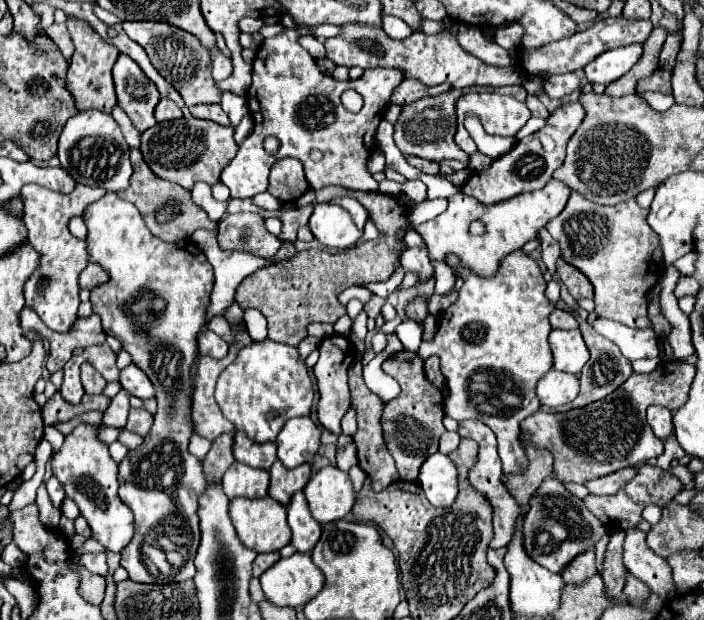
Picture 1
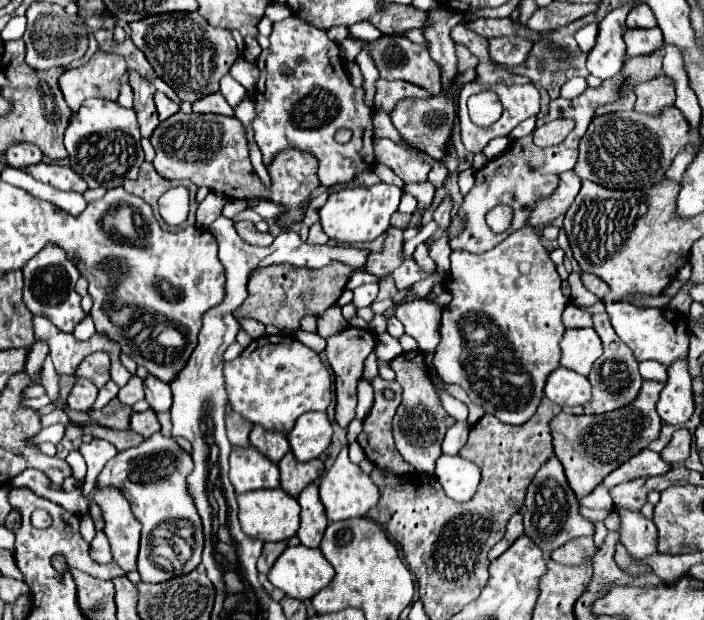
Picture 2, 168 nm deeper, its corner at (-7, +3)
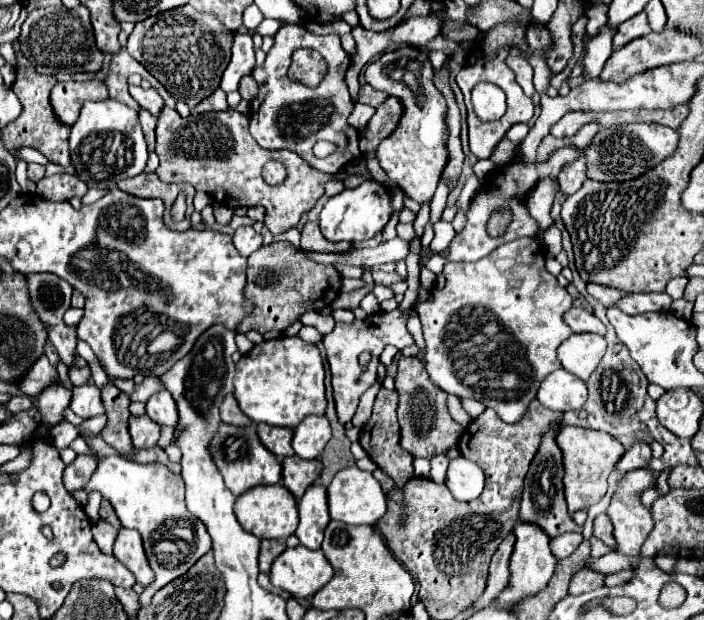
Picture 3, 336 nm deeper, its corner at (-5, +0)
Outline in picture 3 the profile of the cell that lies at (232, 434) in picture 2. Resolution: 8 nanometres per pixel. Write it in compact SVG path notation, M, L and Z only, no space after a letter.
M229 393L229 397L225 397L225 401L221 403L221 421L231 423L231 425L249 425L251 423L251 419L245 417L245 413L241 413L233 393Z

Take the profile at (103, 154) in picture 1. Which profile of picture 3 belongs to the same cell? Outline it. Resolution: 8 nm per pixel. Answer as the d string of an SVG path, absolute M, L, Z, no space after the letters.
M87 101L81 109L77 123L71 127L71 161L77 169L77 177L89 187L111 189L125 177L143 173L147 163L147 145L139 125L137 111L115 101Z

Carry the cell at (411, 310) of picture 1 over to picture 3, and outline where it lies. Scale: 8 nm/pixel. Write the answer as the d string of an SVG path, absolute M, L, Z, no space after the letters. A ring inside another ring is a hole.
M399 309L385 313L373 313L367 319L359 321L355 319L353 323L337 323L335 329L323 337L325 349L327 349L327 361L329 361L329 369L331 369L331 385L333 385L333 399L335 399L335 409L337 409L337 417L339 421L345 425L351 421L355 407L359 403L359 397L375 383L377 379L377 357L379 353L387 347L387 345L395 345L397 349L403 349L407 345L413 343L413 337L407 331L407 313L401 313ZM363 351L371 351L371 367L369 371L361 371L357 357Z

